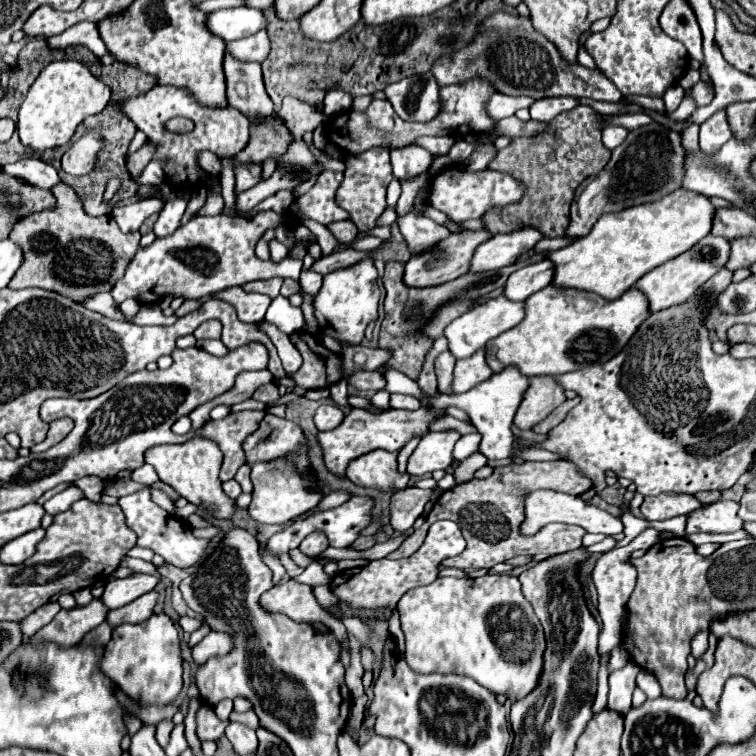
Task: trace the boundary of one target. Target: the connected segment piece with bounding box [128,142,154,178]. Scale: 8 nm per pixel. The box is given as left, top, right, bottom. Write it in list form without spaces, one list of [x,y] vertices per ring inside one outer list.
[[[144,144],[134,156],[128,158],[128,172],[132,178],[138,178],[140,172],[146,168],[146,164],[152,160],[152,152],[154,152],[154,146],[152,144]]]

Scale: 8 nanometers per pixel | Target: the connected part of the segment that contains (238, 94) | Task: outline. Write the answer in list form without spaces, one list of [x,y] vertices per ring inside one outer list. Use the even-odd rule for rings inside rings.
[[[224,54],[224,74],[226,74],[226,95],[230,106],[245,116],[270,116],[274,104],[266,92],[261,64],[244,64]]]

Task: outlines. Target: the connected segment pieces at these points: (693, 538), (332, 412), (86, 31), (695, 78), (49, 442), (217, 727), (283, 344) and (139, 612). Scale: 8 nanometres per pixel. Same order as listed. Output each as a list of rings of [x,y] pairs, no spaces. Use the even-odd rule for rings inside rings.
[[[739,531],[728,534],[710,534],[710,533],[699,532],[699,533],[687,535],[686,539],[697,547],[705,543],[724,544],[726,542],[730,542],[733,540],[740,540],[743,538],[743,536],[739,534],[740,534]]]
[[[322,404],[316,410],[314,422],[318,430],[334,430],[344,420],[344,412],[336,404]]]
[[[80,22],[80,24],[68,28],[66,32],[58,34],[58,36],[50,36],[48,44],[52,48],[60,48],[60,50],[70,46],[70,44],[82,44],[82,46],[90,48],[98,58],[102,58],[108,52],[94,22]]]
[[[687,70],[682,78],[679,79],[678,84],[682,86],[684,90],[692,88],[697,82],[700,81],[699,70]]]
[[[60,418],[60,420],[50,422],[50,430],[48,430],[46,440],[40,442],[40,444],[36,444],[36,446],[32,446],[30,452],[42,452],[42,450],[52,448],[54,444],[58,444],[58,442],[68,434],[70,428],[72,428],[72,420],[70,420],[70,418]]]
[[[208,704],[200,706],[200,710],[196,714],[196,722],[198,722],[198,738],[200,740],[214,740],[214,742],[224,736],[226,726],[230,724],[228,720],[220,720]]]
[[[260,322],[260,326],[258,326],[270,340],[272,340],[272,344],[276,346],[276,350],[278,350],[278,354],[280,354],[280,358],[282,358],[282,364],[284,364],[284,370],[286,370],[286,374],[290,376],[290,374],[294,374],[300,366],[302,366],[302,356],[300,356],[300,352],[296,350],[296,346],[292,344],[292,340],[284,334],[284,332],[280,332],[274,324],[270,324],[270,322]]]
[[[152,590],[152,592],[136,598],[134,602],[130,602],[130,604],[126,604],[126,606],[120,606],[120,608],[116,608],[116,610],[110,610],[106,620],[108,620],[108,624],[110,624],[112,628],[116,628],[116,626],[120,626],[120,624],[126,624],[126,622],[130,622],[130,624],[144,622],[144,620],[148,620],[148,618],[154,614],[152,610],[154,610],[154,606],[156,606],[156,600],[158,600],[158,592]]]

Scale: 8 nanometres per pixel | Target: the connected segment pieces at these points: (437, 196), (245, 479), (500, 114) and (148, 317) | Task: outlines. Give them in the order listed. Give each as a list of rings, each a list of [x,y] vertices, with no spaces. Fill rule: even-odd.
[[[450,166],[432,180],[430,202],[436,210],[444,212],[450,220],[464,222],[464,220],[482,218],[484,212],[494,206],[506,206],[510,202],[516,202],[520,200],[522,194],[524,194],[524,186],[518,180],[512,180],[512,176],[506,176],[502,172],[482,170],[474,174],[462,166]]]
[[[244,464],[244,466],[238,470],[238,474],[234,476],[234,480],[240,484],[242,492],[252,492],[252,482],[250,482],[250,466],[248,466],[248,464]]]
[[[494,94],[488,100],[488,116],[492,116],[494,120],[502,120],[506,116],[516,114],[516,110],[520,108],[528,108],[534,100],[528,96],[506,96],[506,94]]]
[[[150,304],[150,306],[142,306],[140,312],[134,318],[134,324],[139,326],[145,325],[172,325],[176,322],[176,315],[165,316],[160,310],[158,304]]]

